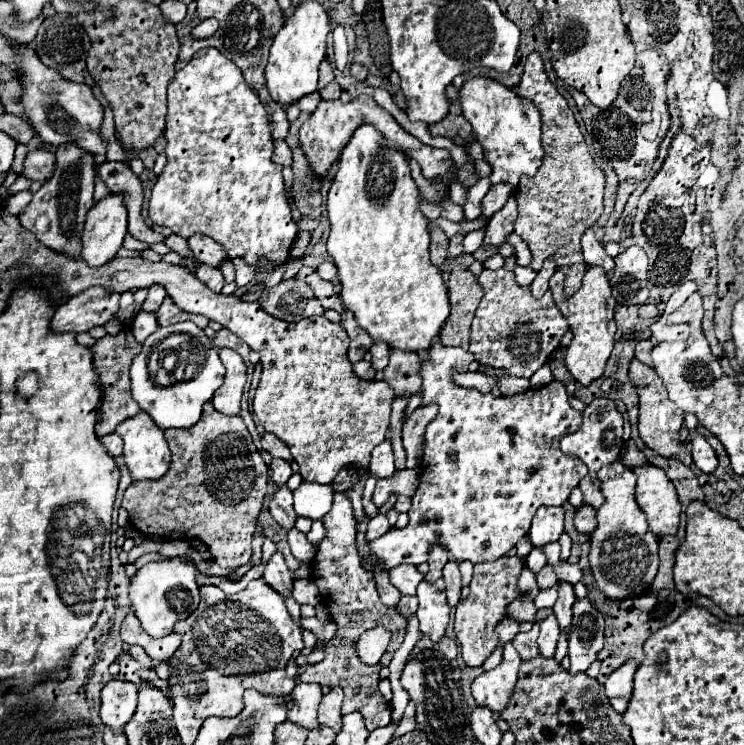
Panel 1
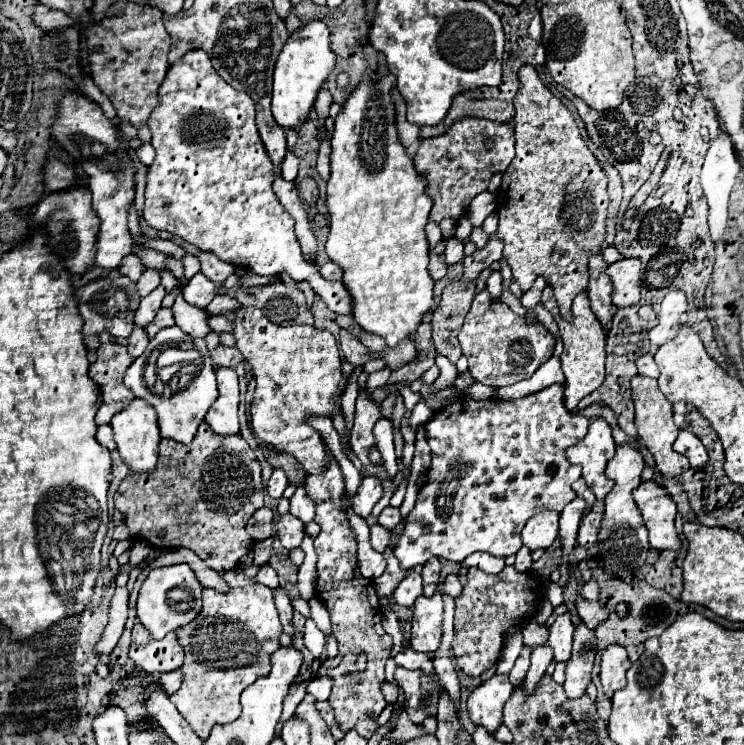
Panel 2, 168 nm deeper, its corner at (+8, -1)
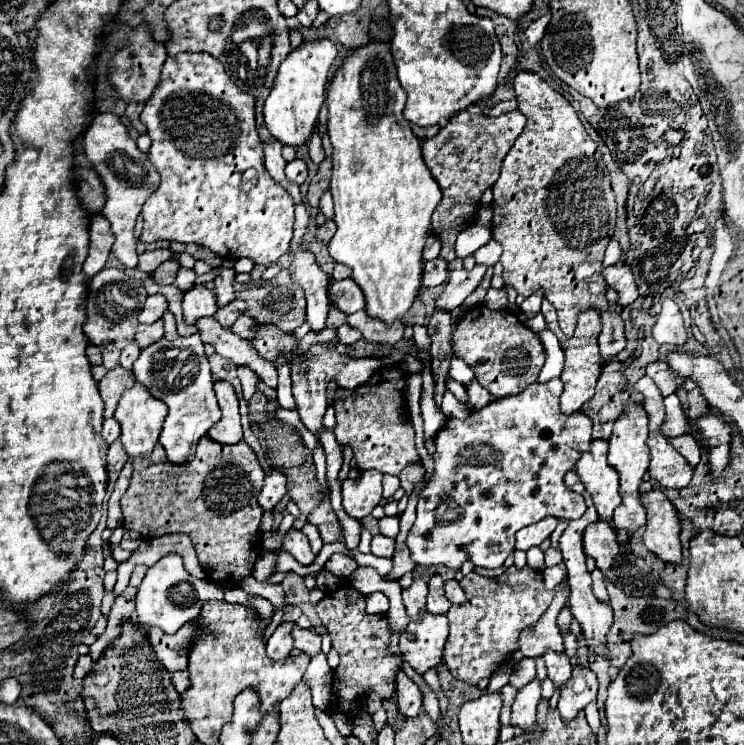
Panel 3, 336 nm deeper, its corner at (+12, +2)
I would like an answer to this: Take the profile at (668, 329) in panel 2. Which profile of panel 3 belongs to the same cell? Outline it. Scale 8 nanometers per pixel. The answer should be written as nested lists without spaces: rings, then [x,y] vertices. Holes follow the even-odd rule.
[[[664,299],[662,311],[658,315],[658,321],[652,329],[652,337],[660,345],[684,345],[688,339],[688,333],[682,325],[682,315],[674,299]]]

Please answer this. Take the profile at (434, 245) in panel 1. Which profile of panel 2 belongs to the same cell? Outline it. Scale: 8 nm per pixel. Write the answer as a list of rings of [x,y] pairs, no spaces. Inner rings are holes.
[[[440,242],[436,248],[430,250],[430,266],[428,266],[428,270],[430,270],[430,276],[434,280],[440,280],[440,278],[446,276],[446,268],[448,268],[448,264],[444,262],[444,242]]]

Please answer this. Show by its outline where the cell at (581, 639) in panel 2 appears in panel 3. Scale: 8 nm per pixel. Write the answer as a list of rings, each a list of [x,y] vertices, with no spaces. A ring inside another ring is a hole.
[[[576,665],[572,677],[560,691],[560,701],[558,701],[560,715],[570,721],[596,697],[596,691],[598,691],[596,675],[588,667]]]

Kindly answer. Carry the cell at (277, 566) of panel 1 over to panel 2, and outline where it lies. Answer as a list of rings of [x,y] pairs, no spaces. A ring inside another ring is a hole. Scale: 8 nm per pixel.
[[[278,588],[274,590],[274,598],[276,598],[276,608],[280,612],[280,620],[282,620],[282,628],[288,636],[294,636],[296,630],[294,630],[294,624],[292,624],[292,604],[290,604],[290,598],[286,596],[284,588]]]

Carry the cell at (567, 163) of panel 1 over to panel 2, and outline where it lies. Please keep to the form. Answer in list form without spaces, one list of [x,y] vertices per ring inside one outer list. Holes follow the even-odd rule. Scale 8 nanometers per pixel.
[[[522,66],[518,72],[520,90],[514,98],[516,126],[516,156],[502,174],[502,184],[496,194],[498,230],[496,236],[504,242],[504,258],[512,268],[514,280],[526,292],[534,280],[542,276],[552,288],[564,320],[572,322],[572,300],[588,288],[588,258],[602,252],[606,238],[606,208],[608,208],[608,178],[586,146],[572,112],[540,82],[534,66]]]

